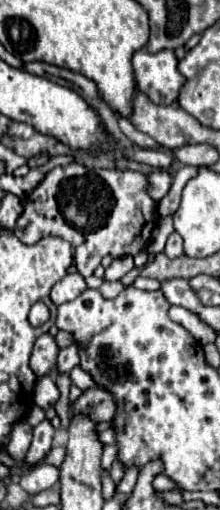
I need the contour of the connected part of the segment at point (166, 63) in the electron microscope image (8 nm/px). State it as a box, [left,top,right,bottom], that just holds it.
[132,49,184,105]

